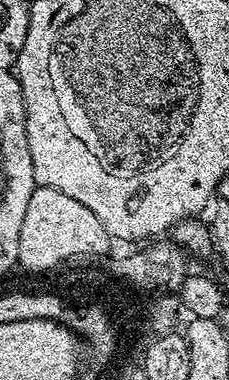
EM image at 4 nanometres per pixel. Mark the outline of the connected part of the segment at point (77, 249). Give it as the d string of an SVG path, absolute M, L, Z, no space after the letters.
M35 187L32 198L28 198L28 210L20 226L20 250L18 264L30 272L46 272L49 268L62 266L70 254L88 254L98 258L112 245L110 231L76 198L60 194L60 190Z

